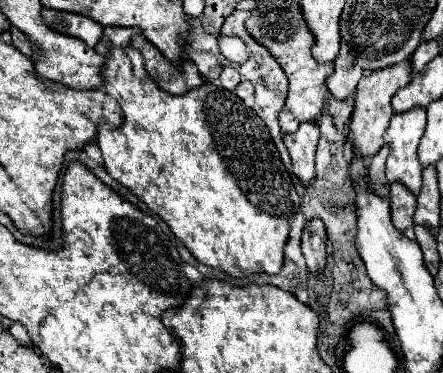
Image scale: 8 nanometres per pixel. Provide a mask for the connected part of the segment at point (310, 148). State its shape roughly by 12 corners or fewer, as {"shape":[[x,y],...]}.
{"shape":[[305,121],[283,135],[293,173],[309,185],[315,173],[319,125]]}

